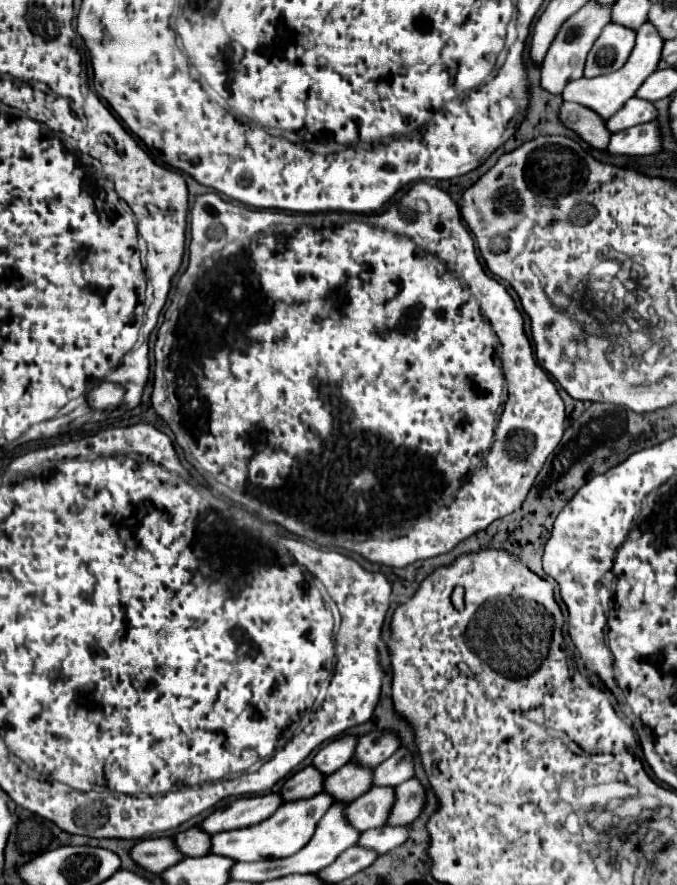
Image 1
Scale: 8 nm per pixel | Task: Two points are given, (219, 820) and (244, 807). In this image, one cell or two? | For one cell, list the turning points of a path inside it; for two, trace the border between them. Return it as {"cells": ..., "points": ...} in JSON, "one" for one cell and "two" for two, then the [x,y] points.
{"cells":"one","points":[[231,814]]}

